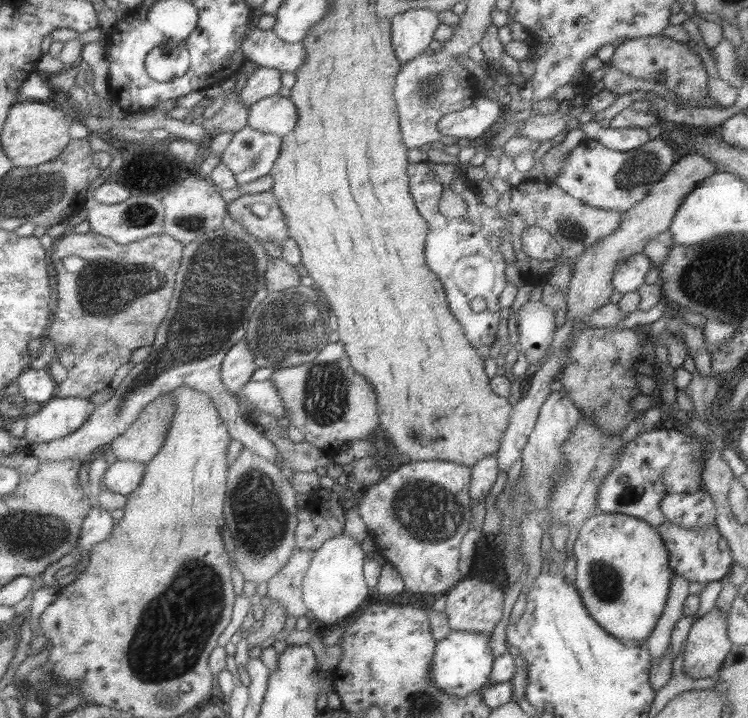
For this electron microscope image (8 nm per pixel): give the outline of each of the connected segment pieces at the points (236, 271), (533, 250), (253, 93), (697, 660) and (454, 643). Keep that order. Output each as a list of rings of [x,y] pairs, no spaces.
[[[215,229],[185,245],[172,303],[168,315],[159,327],[157,338],[149,350],[149,356],[134,366],[116,388],[111,400],[97,406],[96,412],[86,420],[86,424],[83,424],[79,431],[51,442],[35,443],[29,448],[31,454],[45,460],[79,459],[87,462],[98,455],[102,449],[109,447],[116,438],[125,435],[125,432],[128,432],[129,428],[136,423],[149,404],[180,387],[190,387],[198,392],[206,393],[213,400],[233,439],[243,442],[249,450],[257,452],[259,456],[276,464],[277,454],[279,454],[277,445],[258,432],[256,427],[243,416],[237,396],[227,390],[221,375],[222,365],[228,353],[235,347],[235,344],[245,340],[253,313],[271,293],[265,283],[269,262],[267,249],[263,245],[261,245],[261,252],[253,252],[253,244],[249,240],[241,240],[231,230]]]
[[[537,226],[520,232],[521,251],[540,260],[554,260],[561,254],[561,245],[546,231]]]
[[[259,66],[257,73],[247,78],[246,86],[240,91],[241,101],[251,106],[265,97],[277,95],[283,88],[281,78],[283,75],[279,69]]]
[[[715,606],[707,614],[694,618],[682,653],[685,676],[688,676],[691,680],[705,678],[714,676],[715,672],[721,668],[725,656],[732,648],[731,641],[726,634],[726,627],[727,613],[719,612]]]
[[[452,630],[447,639],[438,641],[431,672],[429,672],[433,685],[457,697],[467,697],[489,686],[496,659],[493,647],[491,647],[491,639],[493,639],[491,632],[478,634]]]

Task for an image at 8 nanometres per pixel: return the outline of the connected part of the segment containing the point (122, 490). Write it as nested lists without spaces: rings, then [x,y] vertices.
[[[117,460],[103,474],[102,483],[112,492],[129,496],[140,488],[147,466],[141,461]]]

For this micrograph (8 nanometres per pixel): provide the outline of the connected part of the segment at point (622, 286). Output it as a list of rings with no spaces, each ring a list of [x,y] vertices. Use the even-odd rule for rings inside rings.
[[[642,252],[623,257],[613,269],[613,277],[611,277],[613,290],[621,294],[636,291],[637,287],[643,283],[645,274],[652,267],[653,264],[649,262],[649,258]]]

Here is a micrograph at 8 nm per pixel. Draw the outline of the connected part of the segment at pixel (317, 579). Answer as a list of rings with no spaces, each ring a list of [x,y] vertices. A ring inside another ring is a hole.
[[[347,533],[329,539],[320,548],[304,580],[304,601],[310,616],[324,624],[341,624],[359,614],[371,594],[365,578],[366,554],[363,544]]]

